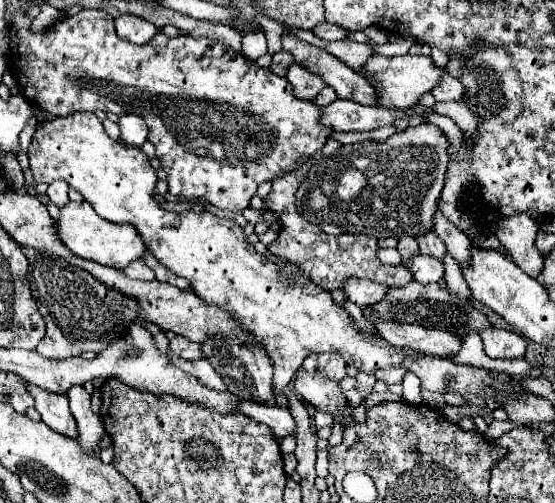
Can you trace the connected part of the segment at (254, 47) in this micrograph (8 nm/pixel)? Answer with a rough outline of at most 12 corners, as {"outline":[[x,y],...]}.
{"outline":[[259,34],[243,36],[243,56],[257,60],[267,54],[267,40]]}

